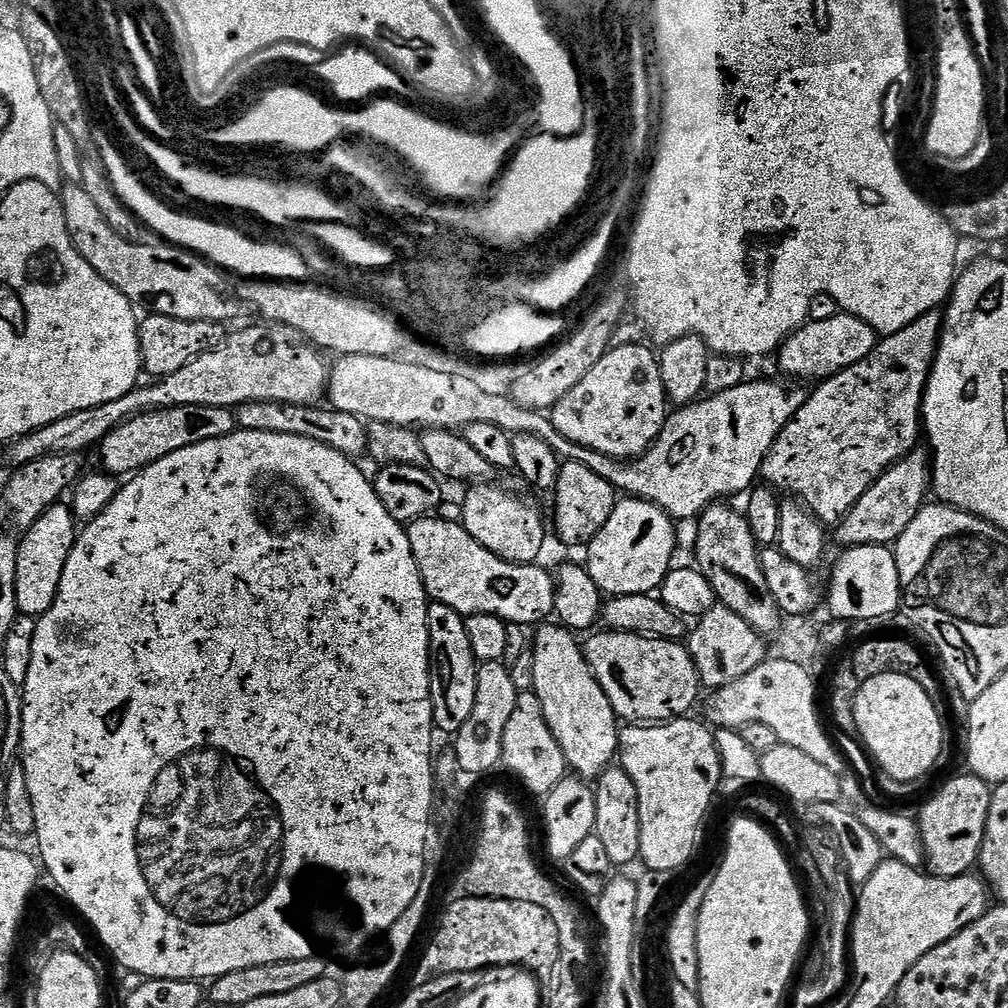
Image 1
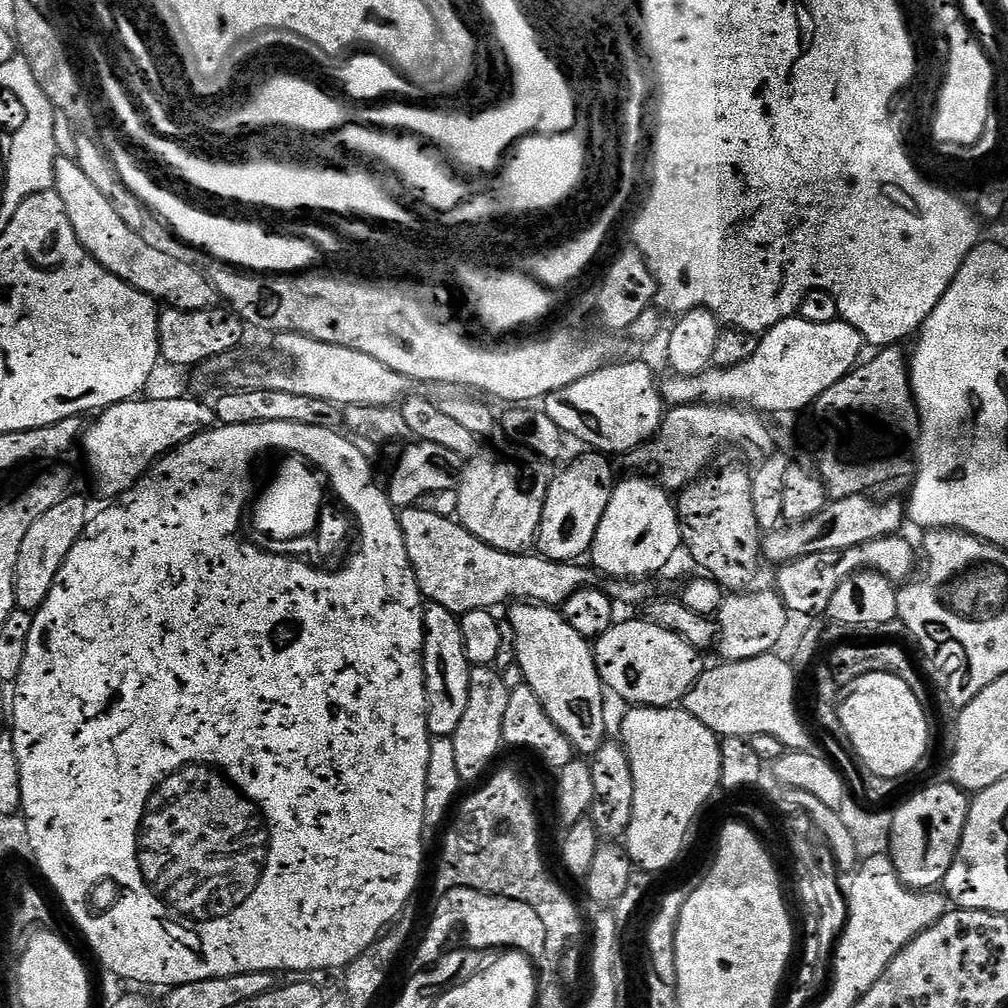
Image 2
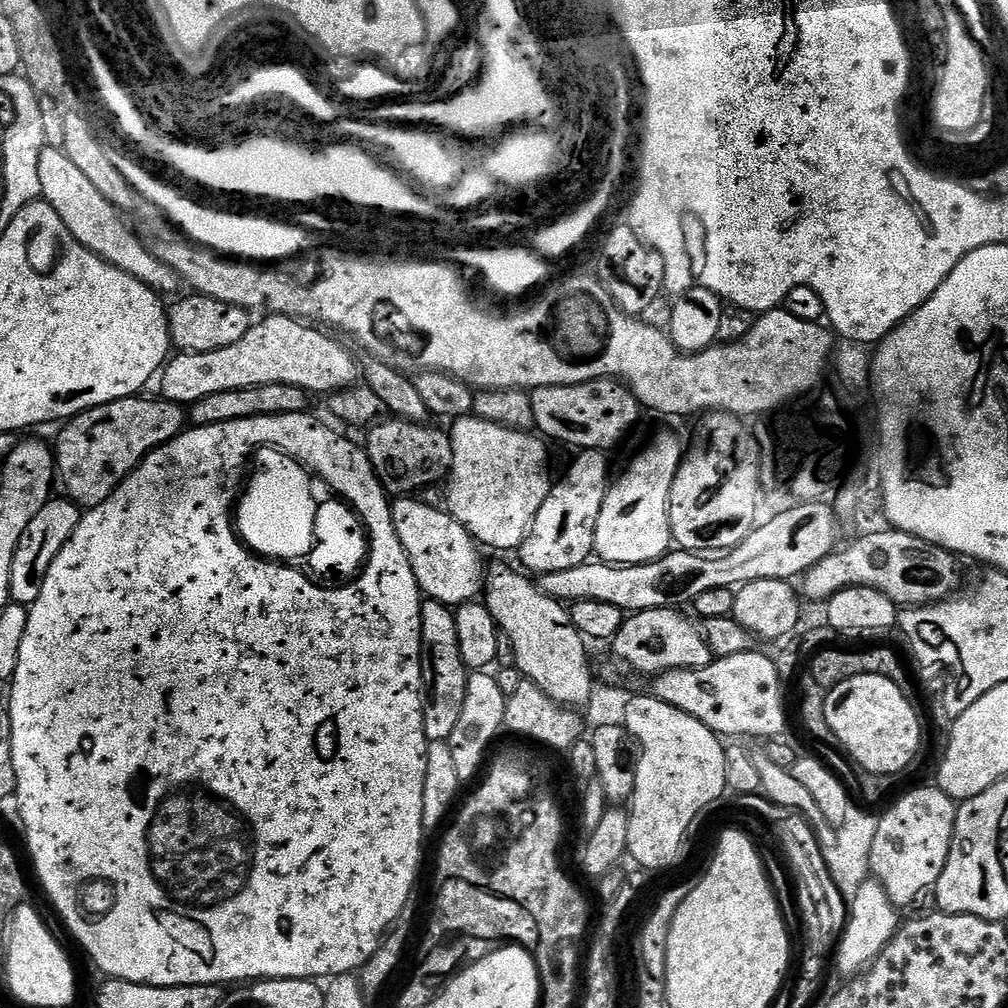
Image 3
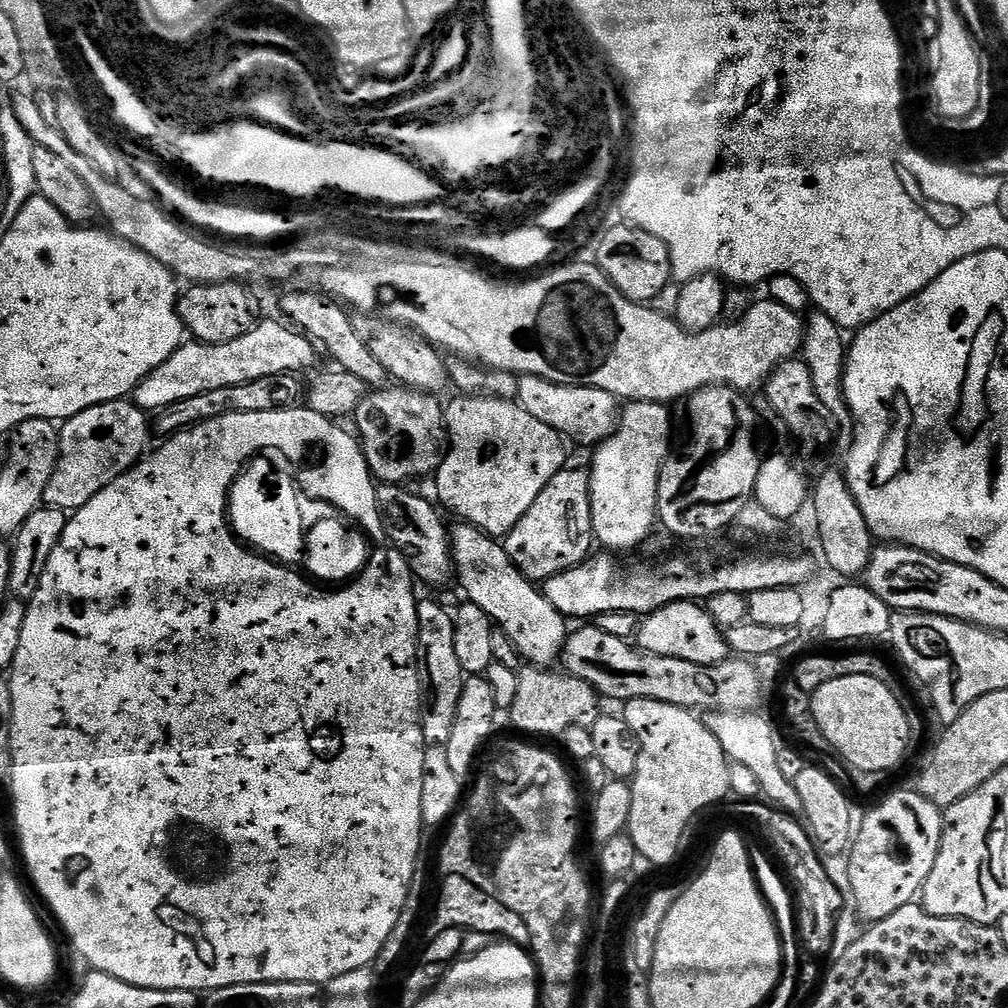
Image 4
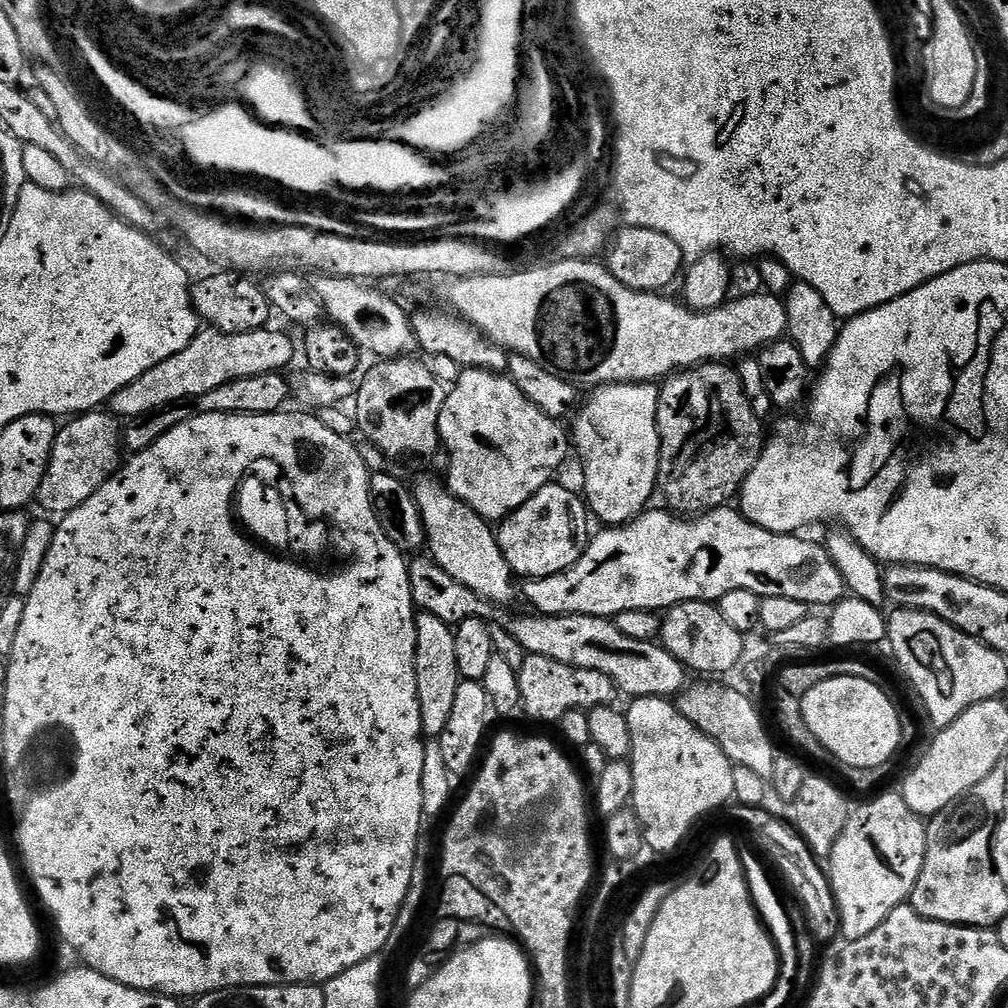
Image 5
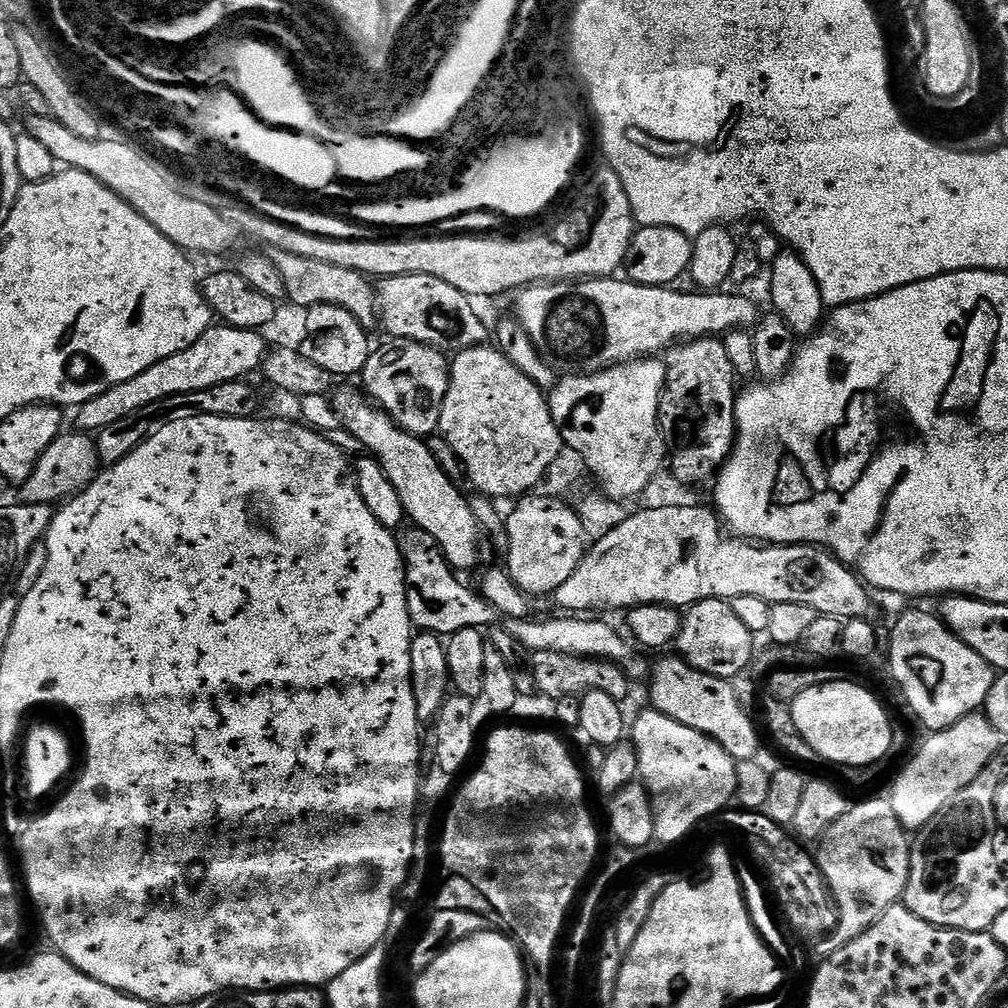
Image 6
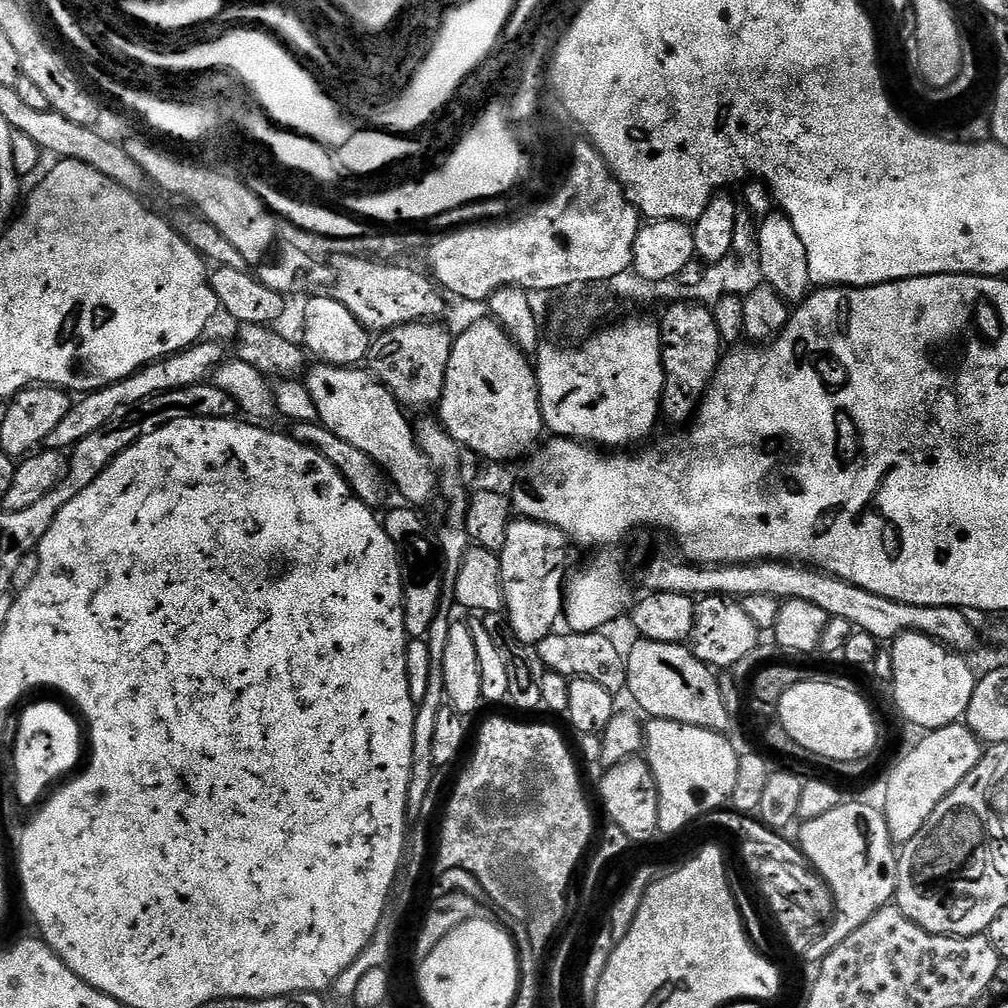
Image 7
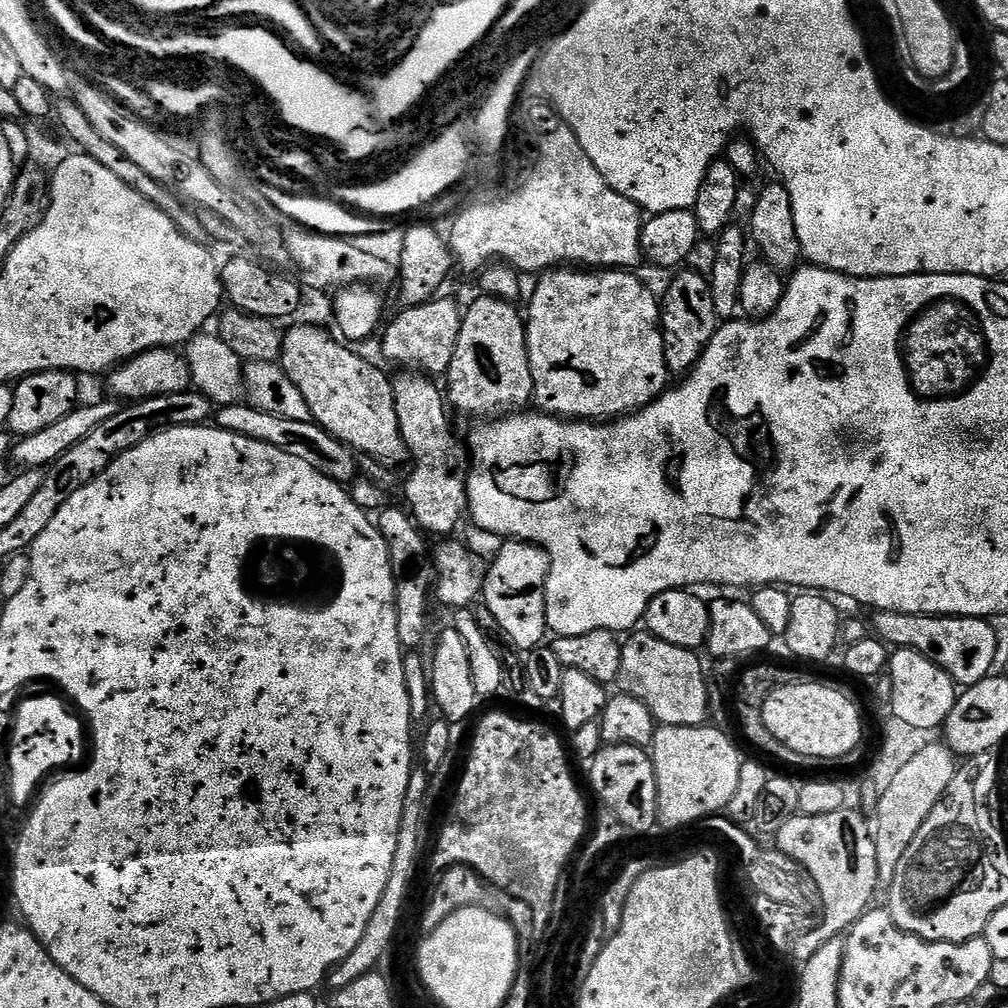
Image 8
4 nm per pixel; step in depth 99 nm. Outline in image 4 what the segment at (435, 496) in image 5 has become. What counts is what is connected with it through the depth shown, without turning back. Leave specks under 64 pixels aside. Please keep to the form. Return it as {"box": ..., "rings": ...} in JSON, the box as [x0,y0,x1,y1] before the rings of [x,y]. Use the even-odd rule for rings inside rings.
{"box":[450,522,570,666],"rings":[[[463,522],[450,532],[454,576],[464,587],[467,599],[474,606],[482,606],[495,627],[506,630],[510,642],[521,657],[532,666],[552,666],[561,659],[564,641],[570,635],[566,617],[545,598],[533,581],[527,580],[514,566],[499,539],[487,536],[480,528]]]}

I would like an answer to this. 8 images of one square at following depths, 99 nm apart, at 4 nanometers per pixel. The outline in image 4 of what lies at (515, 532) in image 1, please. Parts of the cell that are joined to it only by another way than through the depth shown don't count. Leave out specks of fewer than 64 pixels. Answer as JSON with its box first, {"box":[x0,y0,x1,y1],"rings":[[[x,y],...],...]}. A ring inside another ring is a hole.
{"box":[434,394,569,538],"rings":[[[477,394],[474,396],[457,395],[452,405],[447,405],[444,413],[447,448],[440,468],[434,474],[436,492],[440,495],[439,503],[445,509],[460,515],[465,524],[480,528],[487,536],[503,538],[534,506],[534,498],[546,490],[550,478],[558,474],[569,463],[566,438],[554,426],[538,422],[531,414],[520,407],[516,400],[504,400],[500,396]]]}

